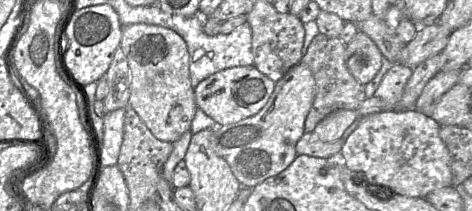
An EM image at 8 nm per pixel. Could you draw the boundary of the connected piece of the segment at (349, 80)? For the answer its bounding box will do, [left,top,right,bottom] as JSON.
[301,33,366,132]

